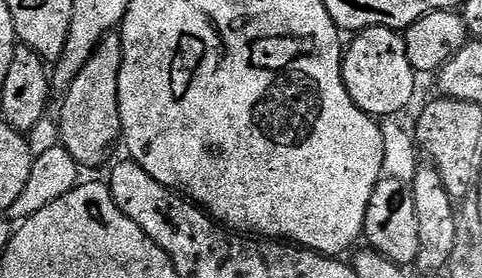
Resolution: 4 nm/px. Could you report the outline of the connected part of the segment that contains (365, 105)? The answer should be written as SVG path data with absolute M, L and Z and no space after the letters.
M372 27L361 30L354 42L347 44L342 58L342 78L348 95L369 117L390 119L414 97L416 74L408 63L405 36L397 29Z

